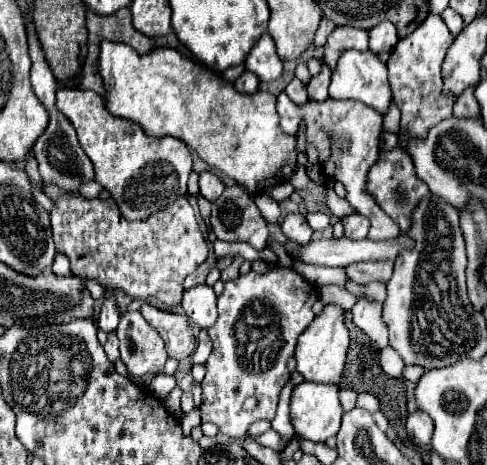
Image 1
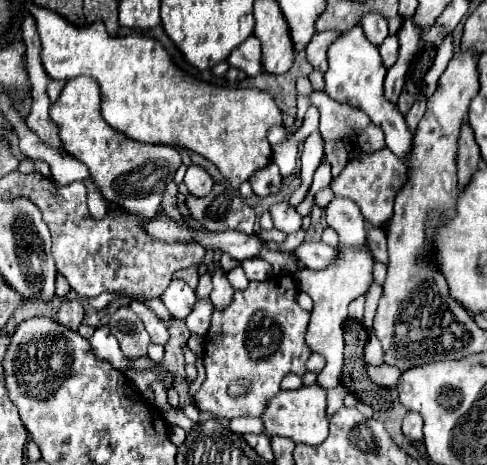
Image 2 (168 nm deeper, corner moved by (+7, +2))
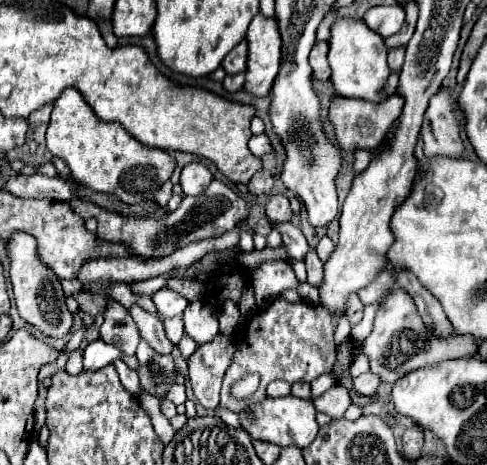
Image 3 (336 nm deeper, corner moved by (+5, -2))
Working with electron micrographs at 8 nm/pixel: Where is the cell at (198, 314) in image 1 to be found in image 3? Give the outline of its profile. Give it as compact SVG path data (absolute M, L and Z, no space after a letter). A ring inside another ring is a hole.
M162 288L158 290L154 296L152 296L158 312L164 316L164 318L174 318L178 314L184 312L184 308L188 306L186 298L178 296L178 292L174 292L172 288Z

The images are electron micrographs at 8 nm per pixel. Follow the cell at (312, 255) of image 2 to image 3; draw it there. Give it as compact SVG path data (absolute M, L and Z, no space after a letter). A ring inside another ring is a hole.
M286 222L286 224L272 224L272 226L282 234L282 240L286 244L286 248L288 248L288 256L294 258L294 260L304 260L308 250L310 250L310 246L308 246L302 230L296 228L290 222Z

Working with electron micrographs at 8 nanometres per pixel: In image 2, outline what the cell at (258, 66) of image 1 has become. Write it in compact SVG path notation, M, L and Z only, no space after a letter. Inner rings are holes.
M248 36L240 46L232 50L228 56L228 64L232 64L238 70L244 70L248 76L256 76L262 72L262 48L260 40L256 36ZM232 58L232 62L230 62Z

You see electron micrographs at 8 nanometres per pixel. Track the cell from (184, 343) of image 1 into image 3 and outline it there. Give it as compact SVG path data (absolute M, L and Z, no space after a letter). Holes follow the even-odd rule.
M134 304L134 306L130 308L130 316L132 316L134 322L138 324L140 336L142 336L156 352L160 352L160 354L170 354L170 352L172 352L174 344L168 340L168 336L166 336L166 332L164 332L164 324L162 324L156 316L148 314L148 312L142 310L138 304Z

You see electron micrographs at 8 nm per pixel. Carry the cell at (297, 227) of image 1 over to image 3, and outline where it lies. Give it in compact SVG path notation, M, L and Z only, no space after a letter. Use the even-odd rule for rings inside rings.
M276 194L268 200L266 204L266 216L270 222L290 222L292 220L292 210L290 210L290 200L282 194Z

